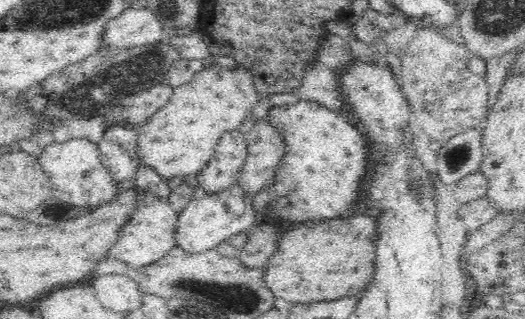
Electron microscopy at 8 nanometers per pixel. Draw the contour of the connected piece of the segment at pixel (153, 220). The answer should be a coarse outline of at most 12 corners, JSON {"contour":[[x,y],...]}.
{"contour":[[141,199],[111,255],[147,267],[175,241],[178,215],[168,200]]}

